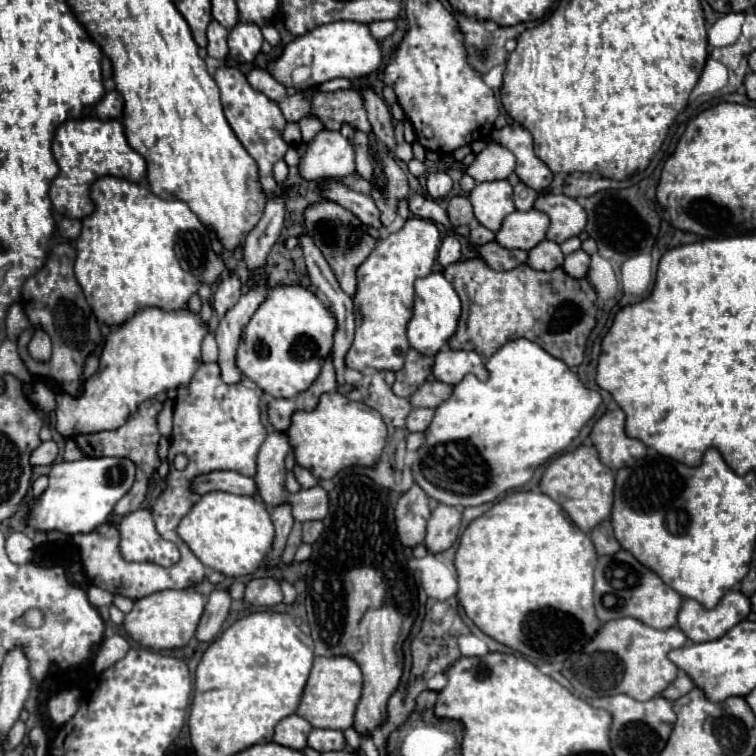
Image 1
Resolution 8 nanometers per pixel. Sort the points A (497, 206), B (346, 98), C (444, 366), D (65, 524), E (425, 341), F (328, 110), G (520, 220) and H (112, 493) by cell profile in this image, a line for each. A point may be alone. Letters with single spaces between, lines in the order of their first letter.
A
B F
C
D H
E
G

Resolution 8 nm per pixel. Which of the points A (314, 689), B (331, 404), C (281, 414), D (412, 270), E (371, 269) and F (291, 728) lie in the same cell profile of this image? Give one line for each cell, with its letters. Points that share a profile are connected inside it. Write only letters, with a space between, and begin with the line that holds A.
A
B
C
D E
F

